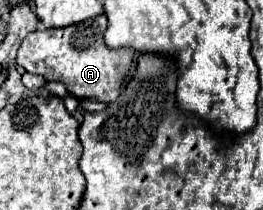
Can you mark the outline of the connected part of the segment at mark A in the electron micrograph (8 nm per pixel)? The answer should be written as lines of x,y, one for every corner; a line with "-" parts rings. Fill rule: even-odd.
98,16
68,28
58,30
34,30
30,32
18,48
18,66
30,74
38,74
44,80
62,82
72,96
94,98
98,102
114,102
120,94
120,84
124,74
132,66
132,50
110,50
104,44
106,16

